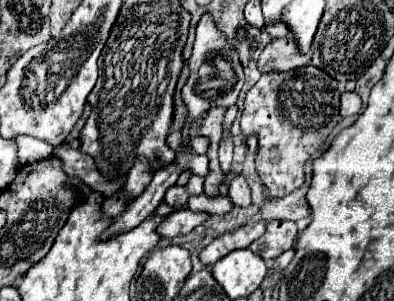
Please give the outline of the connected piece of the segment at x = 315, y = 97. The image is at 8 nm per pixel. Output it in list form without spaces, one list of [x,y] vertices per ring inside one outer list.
[[[303,66],[289,72],[269,72],[259,78],[259,82],[245,96],[245,110],[241,116],[241,132],[245,138],[255,134],[259,138],[259,156],[255,160],[257,172],[269,190],[271,198],[281,198],[291,194],[305,182],[305,162],[319,154],[329,132],[341,120],[339,116],[339,90],[337,80],[315,66]]]

